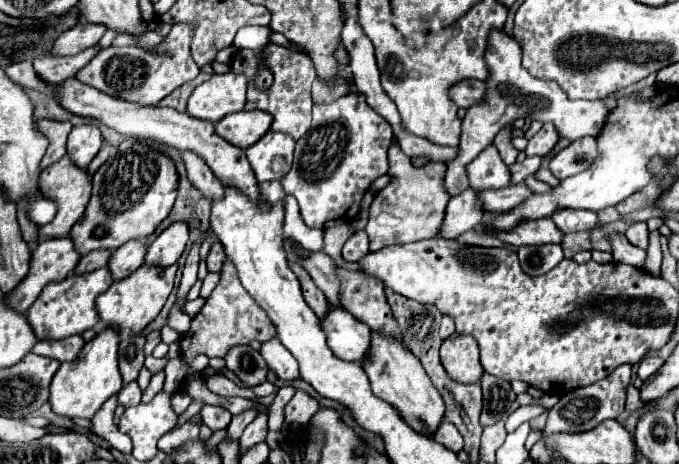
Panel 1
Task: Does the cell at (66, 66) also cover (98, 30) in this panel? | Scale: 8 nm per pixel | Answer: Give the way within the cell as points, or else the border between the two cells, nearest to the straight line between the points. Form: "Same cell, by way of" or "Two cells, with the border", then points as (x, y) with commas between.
Two cells, with the border (49, 54), (50, 56), (73, 56), (77, 53), (81, 53), (81, 51), (84, 51), (89, 47), (99, 44)

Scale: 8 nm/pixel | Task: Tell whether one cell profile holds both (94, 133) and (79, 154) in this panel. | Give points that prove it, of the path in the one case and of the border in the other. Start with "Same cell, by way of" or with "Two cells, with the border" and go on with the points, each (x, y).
Same cell, by way of (94, 148)

